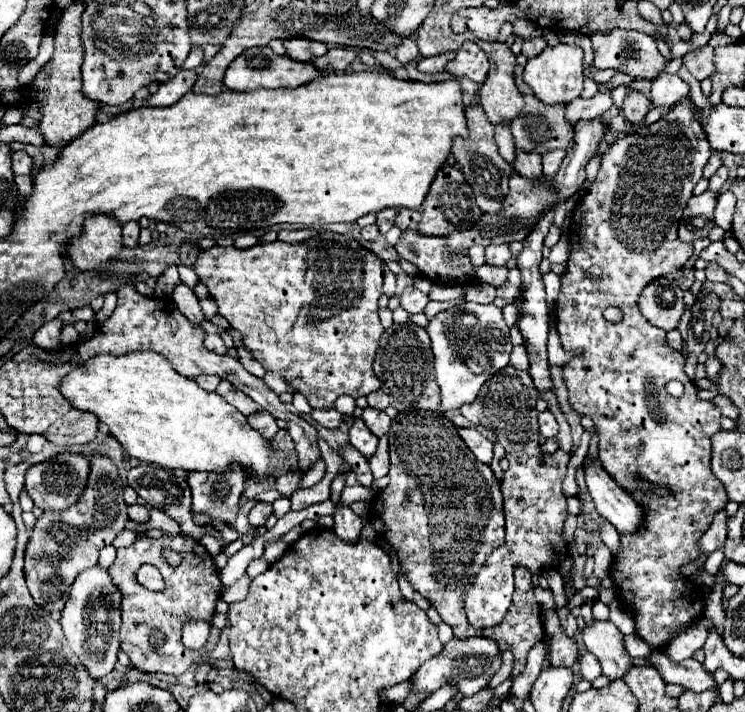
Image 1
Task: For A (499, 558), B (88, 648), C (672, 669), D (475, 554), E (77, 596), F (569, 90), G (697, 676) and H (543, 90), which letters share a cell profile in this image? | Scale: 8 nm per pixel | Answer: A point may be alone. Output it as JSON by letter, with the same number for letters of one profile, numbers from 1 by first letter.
{"A":1,"B":2,"C":3,"D":4,"E":2,"F":5,"G":3,"H":5}

